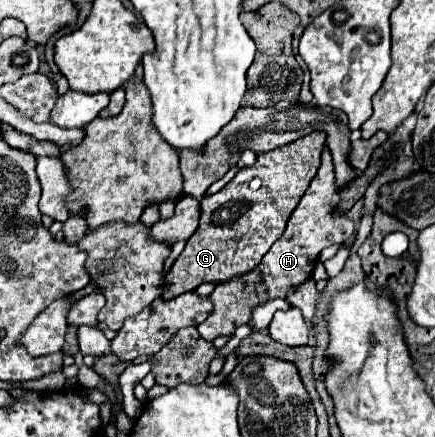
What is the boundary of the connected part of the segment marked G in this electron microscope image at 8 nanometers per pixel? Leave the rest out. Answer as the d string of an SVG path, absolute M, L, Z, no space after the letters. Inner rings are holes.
M310 132L296 142L258 154L254 166L242 168L220 192L204 196L200 200L198 230L188 238L186 248L166 274L162 300L192 292L204 282L220 284L254 270L260 264L262 256L270 250L270 246L282 236L290 214L316 176L316 170L320 166L320 152L325 143L324 132ZM254 178L262 180L258 190L250 188L250 182ZM232 204L240 204L238 220Z

